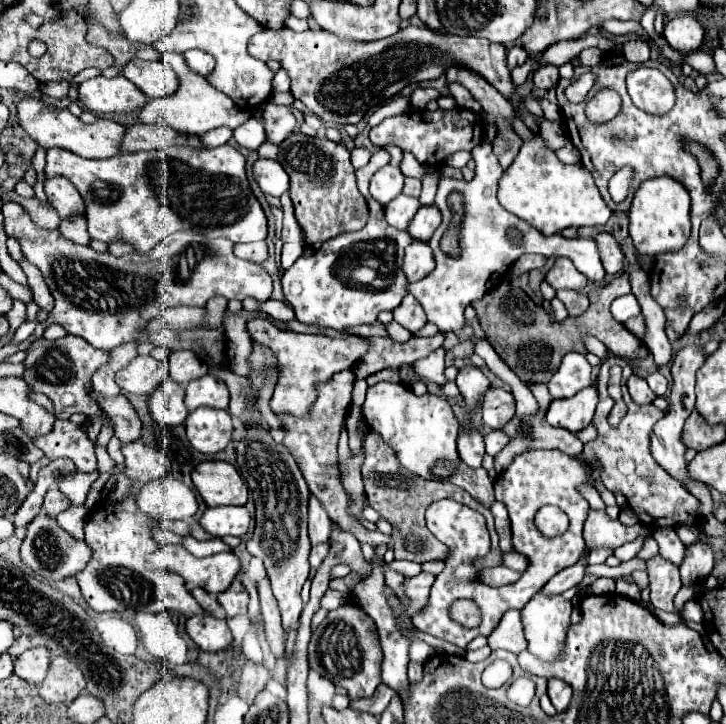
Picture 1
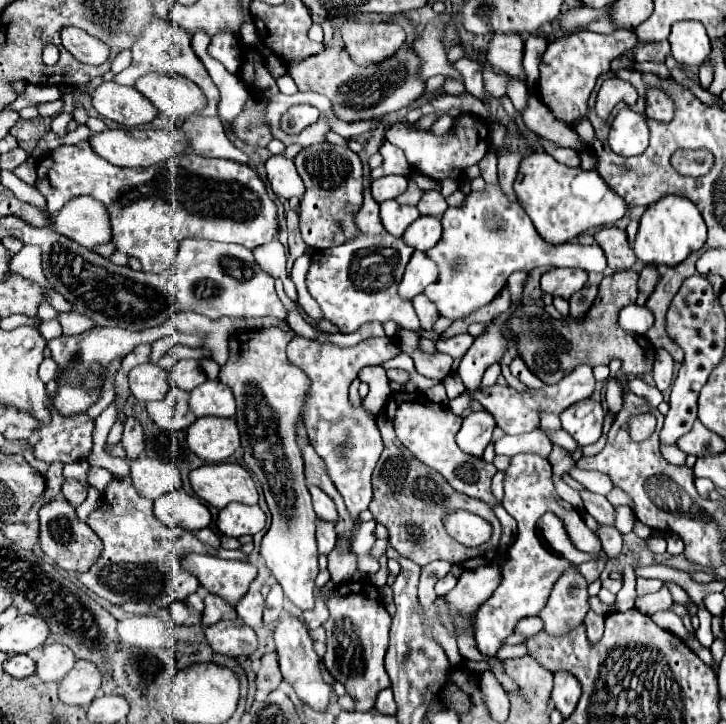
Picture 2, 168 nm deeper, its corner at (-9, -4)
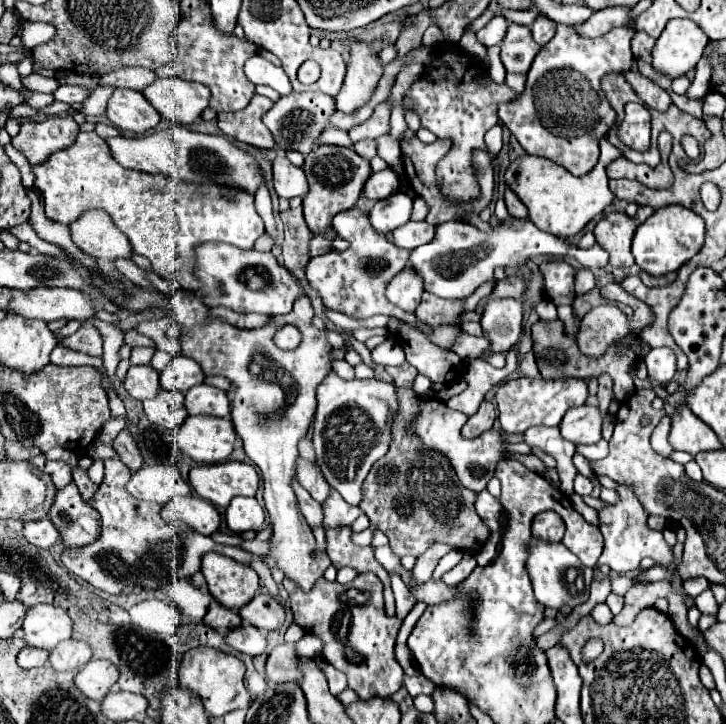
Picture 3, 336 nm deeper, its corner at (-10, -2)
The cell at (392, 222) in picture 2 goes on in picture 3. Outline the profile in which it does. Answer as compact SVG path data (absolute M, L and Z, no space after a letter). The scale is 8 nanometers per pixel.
M394 193L392 197L378 201L368 213L368 217L370 225L378 233L386 235L396 227L404 225L410 219L410 213L412 213L412 199L406 193Z

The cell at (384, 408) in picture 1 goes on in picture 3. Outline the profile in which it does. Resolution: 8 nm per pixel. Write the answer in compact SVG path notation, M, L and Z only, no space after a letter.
M426 399L426 401L422 401L422 411L420 411L418 419L412 423L410 431L414 431L426 447L436 449L450 459L450 463L454 465L456 475L464 487L480 493L482 489L486 489L488 481L494 477L494 469L496 469L498 461L502 461L502 457L506 457L506 439L502 437L500 431L490 429L490 431L482 433L478 439L468 441L460 433L464 423L466 423L464 413L448 409L438 399Z

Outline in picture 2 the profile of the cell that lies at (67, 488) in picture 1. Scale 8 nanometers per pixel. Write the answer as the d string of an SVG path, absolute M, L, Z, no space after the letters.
M75 461L75 463L67 463L67 465L65 465L65 469L63 469L63 477L65 477L65 479L77 479L79 483L89 485L89 481L87 481L89 469L91 469L91 465L89 465L87 461Z

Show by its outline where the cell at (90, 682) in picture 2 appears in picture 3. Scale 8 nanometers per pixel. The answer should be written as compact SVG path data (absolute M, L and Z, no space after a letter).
M92 659L90 665L84 665L74 677L76 687L94 701L102 701L116 681L118 681L118 667L104 659Z

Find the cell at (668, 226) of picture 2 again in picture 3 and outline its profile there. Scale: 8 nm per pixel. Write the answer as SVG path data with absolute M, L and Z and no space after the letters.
M680 205L658 209L652 217L648 217L634 235L632 255L636 265L652 277L666 275L670 271L678 271L686 261L690 261L700 247L704 245L704 221L694 211L684 209Z

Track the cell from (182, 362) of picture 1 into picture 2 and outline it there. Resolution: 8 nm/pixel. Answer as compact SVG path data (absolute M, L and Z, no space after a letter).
M181 359L175 363L171 371L171 385L177 385L183 391L193 391L197 385L205 381L207 381L207 375L203 373L199 361L195 359Z

